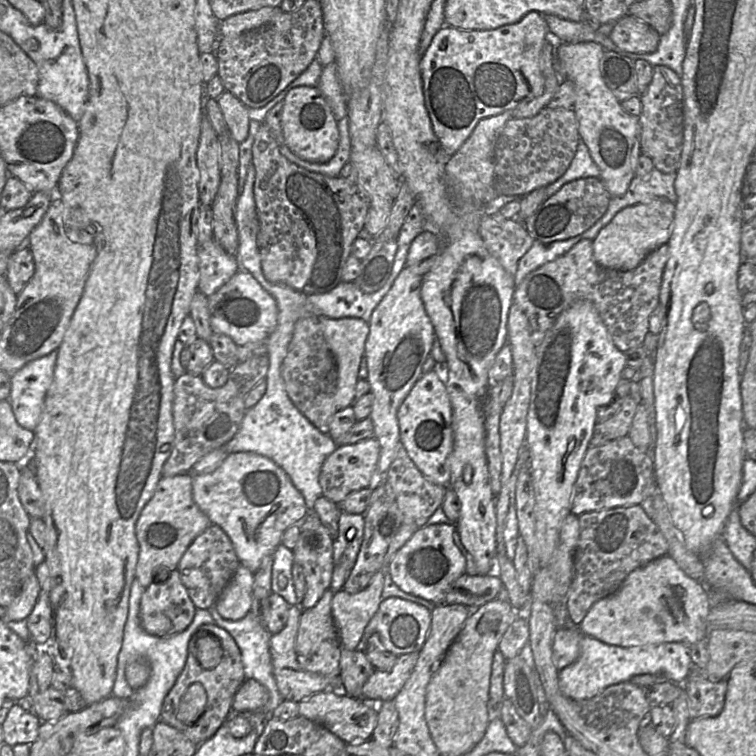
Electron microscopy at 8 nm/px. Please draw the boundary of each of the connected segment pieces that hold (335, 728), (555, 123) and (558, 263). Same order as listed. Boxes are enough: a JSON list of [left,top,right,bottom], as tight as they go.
[[299,691,379,743],[494,109,580,196],[513,239,669,353]]

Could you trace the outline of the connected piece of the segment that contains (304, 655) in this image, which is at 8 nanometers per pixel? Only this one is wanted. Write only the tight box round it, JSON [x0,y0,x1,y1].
[295,590,343,677]

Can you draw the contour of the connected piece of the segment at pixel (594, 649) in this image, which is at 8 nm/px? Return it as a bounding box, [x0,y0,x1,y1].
[559,635,693,701]

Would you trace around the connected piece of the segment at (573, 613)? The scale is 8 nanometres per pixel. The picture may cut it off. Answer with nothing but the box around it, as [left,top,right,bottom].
[566,505,669,626]

